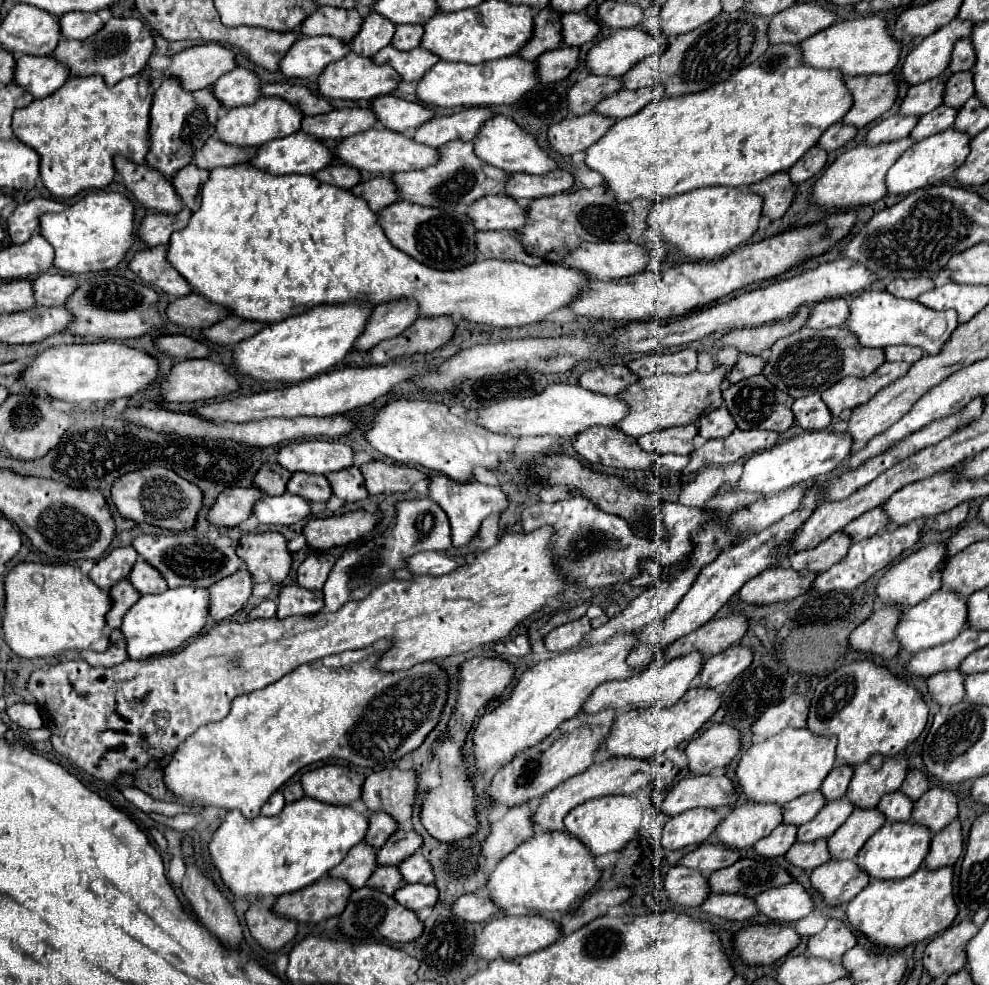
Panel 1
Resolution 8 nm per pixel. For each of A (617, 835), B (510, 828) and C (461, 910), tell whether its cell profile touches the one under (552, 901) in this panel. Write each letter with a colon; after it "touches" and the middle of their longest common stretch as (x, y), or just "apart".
A: touches (586, 846)
B: touches (517, 846)
C: touches (493, 901)

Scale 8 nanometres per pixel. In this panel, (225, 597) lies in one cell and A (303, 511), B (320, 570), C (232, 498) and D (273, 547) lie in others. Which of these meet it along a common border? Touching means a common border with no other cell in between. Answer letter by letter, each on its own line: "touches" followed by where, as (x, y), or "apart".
A: apart
B: apart
C: apart
D: touches (249, 575)

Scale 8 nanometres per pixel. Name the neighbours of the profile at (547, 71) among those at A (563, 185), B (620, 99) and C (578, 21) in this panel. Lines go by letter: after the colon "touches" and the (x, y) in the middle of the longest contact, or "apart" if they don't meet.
A: apart
B: apart
C: touches (571, 46)

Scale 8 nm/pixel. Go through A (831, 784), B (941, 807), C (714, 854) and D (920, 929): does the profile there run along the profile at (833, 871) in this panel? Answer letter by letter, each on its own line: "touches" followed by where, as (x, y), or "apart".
A: apart
B: apart
C: apart
D: touches (858, 893)

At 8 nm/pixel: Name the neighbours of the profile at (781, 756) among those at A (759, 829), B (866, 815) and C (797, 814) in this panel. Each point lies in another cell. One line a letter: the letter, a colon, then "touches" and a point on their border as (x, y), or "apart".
A: touches (765, 803)
B: apart
C: touches (800, 795)

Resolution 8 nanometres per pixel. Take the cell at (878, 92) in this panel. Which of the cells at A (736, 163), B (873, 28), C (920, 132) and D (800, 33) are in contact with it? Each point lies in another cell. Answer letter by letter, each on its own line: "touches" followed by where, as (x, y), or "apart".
A: touches (851, 95)
B: touches (869, 74)
C: apart
D: apart

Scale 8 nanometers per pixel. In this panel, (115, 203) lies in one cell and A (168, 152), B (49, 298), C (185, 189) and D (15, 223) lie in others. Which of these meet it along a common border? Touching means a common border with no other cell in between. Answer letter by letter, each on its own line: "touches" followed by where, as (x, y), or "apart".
A: apart
B: touches (67, 273)
C: apart
D: touches (50, 212)

